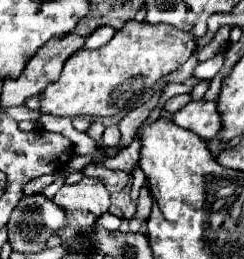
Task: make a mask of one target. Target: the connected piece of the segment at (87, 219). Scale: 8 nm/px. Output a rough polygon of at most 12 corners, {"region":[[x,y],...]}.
{"region":[[98,178],[62,186],[52,202],[68,224],[58,230],[76,242],[110,208]]}

